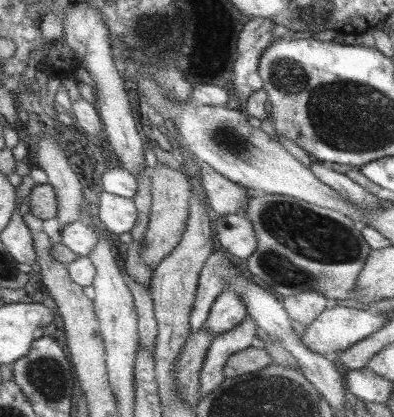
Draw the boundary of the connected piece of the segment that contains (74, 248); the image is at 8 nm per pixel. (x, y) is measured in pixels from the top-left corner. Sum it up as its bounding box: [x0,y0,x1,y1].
[59,220,97,257]

